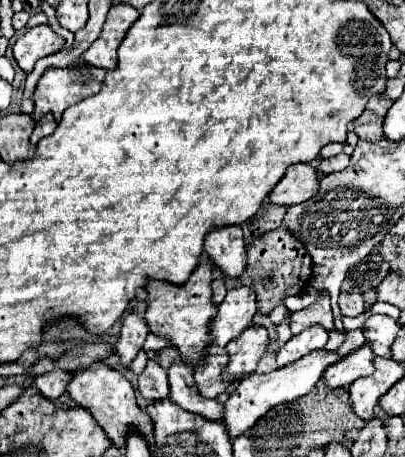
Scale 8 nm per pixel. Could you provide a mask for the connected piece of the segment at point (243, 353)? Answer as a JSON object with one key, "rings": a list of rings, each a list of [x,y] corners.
{"rings":[[[260,325],[246,327],[246,331],[242,331],[236,339],[232,339],[226,345],[226,353],[228,353],[230,361],[224,367],[222,379],[238,381],[244,375],[254,373],[258,361],[266,353],[266,345],[268,345],[268,331],[264,327],[260,327]]]}

